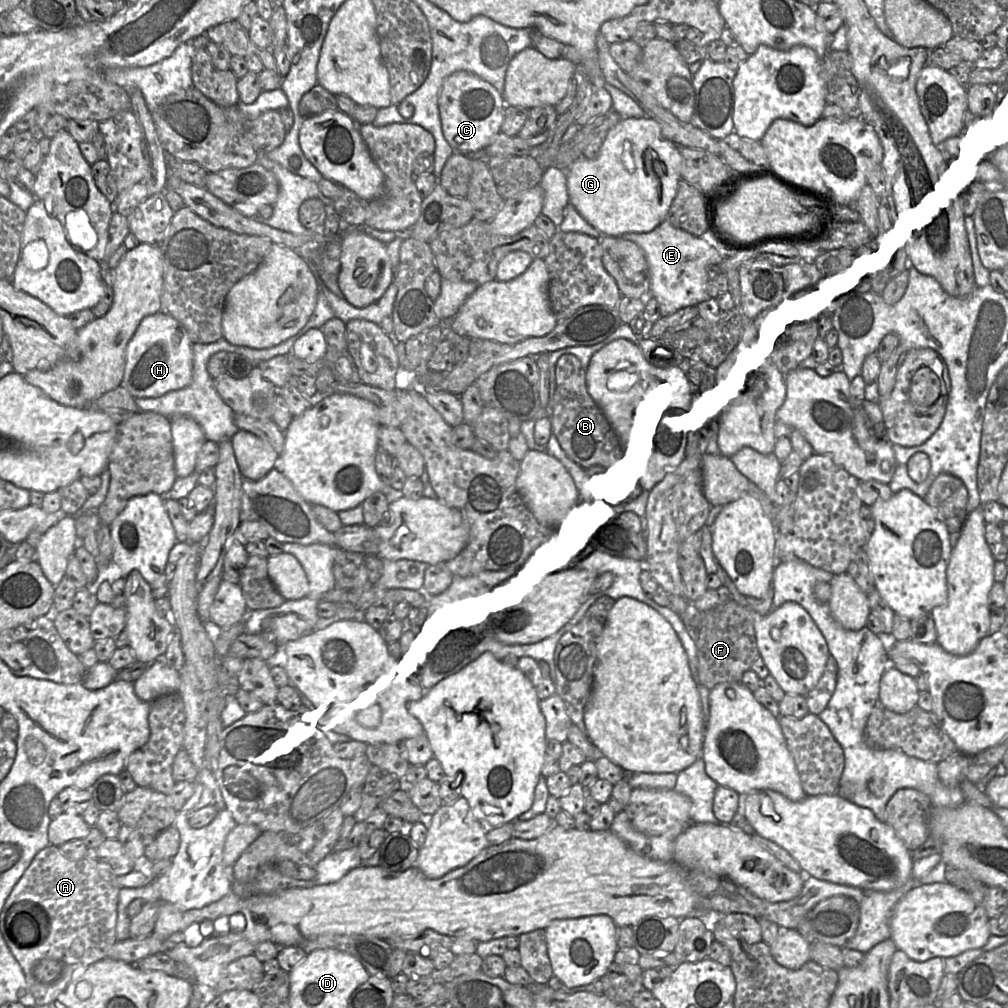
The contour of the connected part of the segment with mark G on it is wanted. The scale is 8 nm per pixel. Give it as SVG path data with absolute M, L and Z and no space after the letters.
M627 118L604 137L596 159L576 160L567 173L570 204L605 236L654 230L667 217L681 178L679 146L666 139L652 118Z

